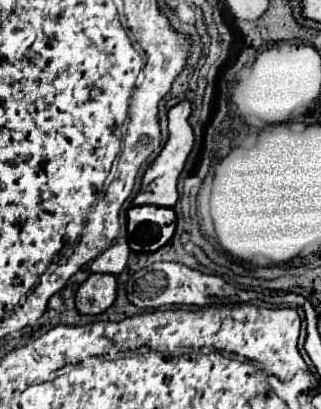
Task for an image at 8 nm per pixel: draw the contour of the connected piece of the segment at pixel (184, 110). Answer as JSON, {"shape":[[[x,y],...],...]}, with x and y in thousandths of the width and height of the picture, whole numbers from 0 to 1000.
{"shape":[[[564,242],[551,257],[539,257],[526,267],[526,340],[508,359],[508,369],[495,374],[495,384],[464,403],[464,413],[445,428],[445,452],[439,452],[439,472],[414,487],[421,501],[502,501],[502,506],[539,506],[558,487],[551,472],[551,438],[570,418],[570,403],[601,364],[601,311],[589,301],[595,286],[595,247],[589,242]]]}

